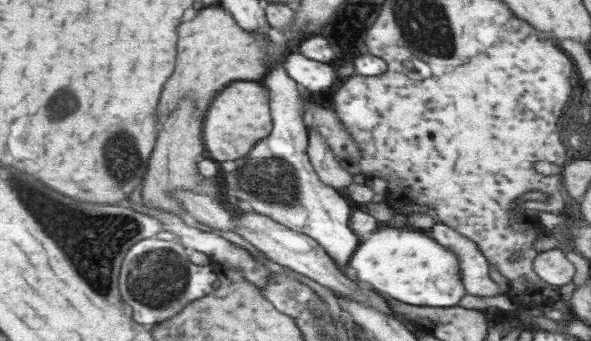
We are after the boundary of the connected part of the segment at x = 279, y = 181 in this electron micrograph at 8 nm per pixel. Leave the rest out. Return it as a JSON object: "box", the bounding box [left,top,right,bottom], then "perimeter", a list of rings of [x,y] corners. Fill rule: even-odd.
{"box":[222,65,357,283],"perimeter":[[[273,65],[271,71],[267,73],[267,79],[263,79],[263,85],[267,87],[267,91],[271,91],[271,111],[275,111],[273,115],[273,127],[270,134],[263,139],[263,143],[259,143],[259,147],[251,149],[251,155],[244,155],[237,159],[235,163],[222,163],[223,167],[223,181],[233,189],[235,198],[241,204],[248,204],[249,209],[253,209],[255,213],[265,215],[269,219],[273,219],[279,225],[287,227],[292,231],[303,233],[310,239],[317,242],[319,246],[325,251],[333,263],[339,268],[343,275],[347,276],[349,280],[357,283],[357,279],[353,275],[347,275],[348,263],[357,249],[357,237],[348,229],[349,221],[349,205],[347,201],[337,193],[337,189],[329,187],[327,183],[323,183],[316,173],[309,165],[309,155],[305,155],[305,145],[307,143],[307,131],[305,125],[301,121],[301,115],[305,110],[305,105],[299,99],[297,93],[297,82],[291,79],[290,76],[285,75],[285,69],[281,65]],[[233,165],[233,171],[225,171],[225,167]]]}

